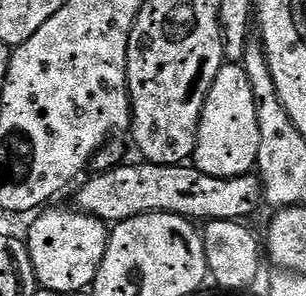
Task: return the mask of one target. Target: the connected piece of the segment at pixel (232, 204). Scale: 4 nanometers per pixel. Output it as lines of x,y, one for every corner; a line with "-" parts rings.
118,164
111,170
94,173
90,182
80,183
76,205
86,214
101,219
106,224
125,222
140,214
178,214
190,220
238,220
248,219
248,214
263,206
263,187
256,173
250,172
238,178
216,178
202,174
192,164
180,166
124,166

